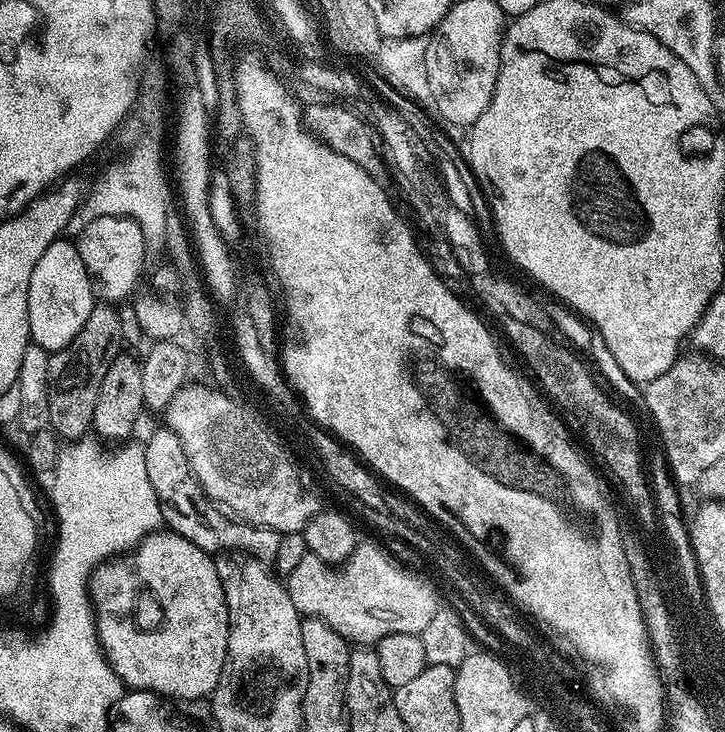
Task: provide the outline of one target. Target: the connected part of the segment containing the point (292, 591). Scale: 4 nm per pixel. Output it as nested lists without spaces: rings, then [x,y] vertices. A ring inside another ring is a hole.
[[[364,542],[357,543],[356,549],[354,549],[351,554],[349,554],[347,560],[343,561],[339,566],[333,566],[318,556],[307,554],[302,558],[302,562],[299,562],[298,566],[294,567],[293,572],[286,576],[286,587],[290,598],[294,602],[294,606],[300,611],[301,617],[316,616],[334,630],[338,630],[338,634],[342,634],[344,640],[356,646],[374,646],[379,640],[386,638],[390,634],[419,634],[422,630],[426,630],[426,625],[430,623],[430,618],[434,618],[438,607],[438,592],[435,587],[432,589],[422,577],[415,576],[410,569],[403,568],[400,564],[395,564],[395,562],[392,561],[391,554],[383,552],[378,545],[364,544]]]

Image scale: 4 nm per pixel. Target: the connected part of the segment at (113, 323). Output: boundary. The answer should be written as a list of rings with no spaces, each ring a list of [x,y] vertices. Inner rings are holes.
[[[108,302],[93,303],[86,324],[65,348],[48,357],[48,406],[46,415],[51,431],[60,438],[79,438],[92,428],[94,406],[98,402],[98,390],[110,362],[121,355],[120,343],[124,340],[124,324]]]

